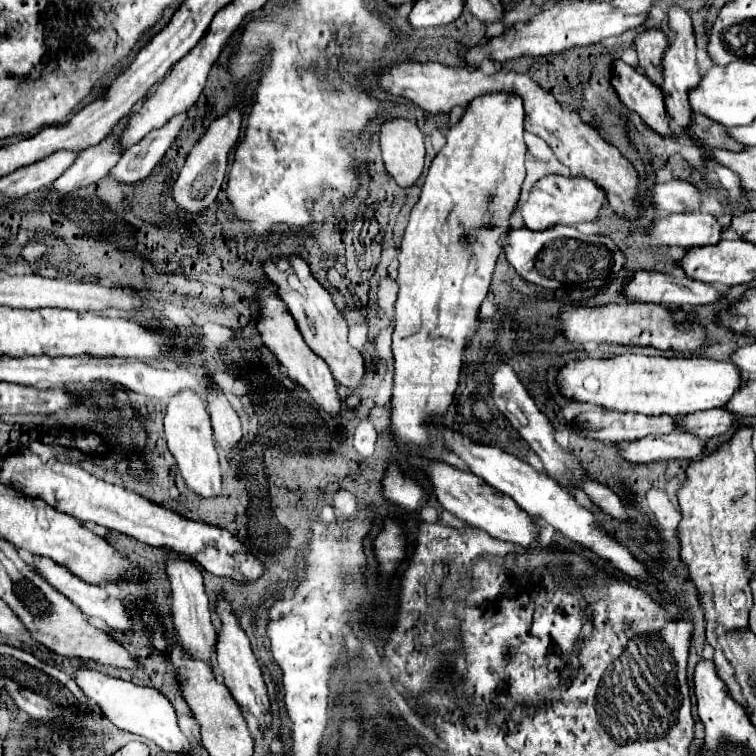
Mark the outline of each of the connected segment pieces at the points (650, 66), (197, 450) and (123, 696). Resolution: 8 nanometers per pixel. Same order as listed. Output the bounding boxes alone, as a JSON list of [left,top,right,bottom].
[[636,30,668,84],[164,390,222,498],[74,668,192,754]]

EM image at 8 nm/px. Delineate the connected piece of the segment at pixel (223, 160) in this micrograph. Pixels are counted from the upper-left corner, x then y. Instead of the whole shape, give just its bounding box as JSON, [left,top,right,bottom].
[172,110,242,214]

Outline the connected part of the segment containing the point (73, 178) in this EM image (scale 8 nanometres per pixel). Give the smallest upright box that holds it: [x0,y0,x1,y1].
[48,130,120,194]

